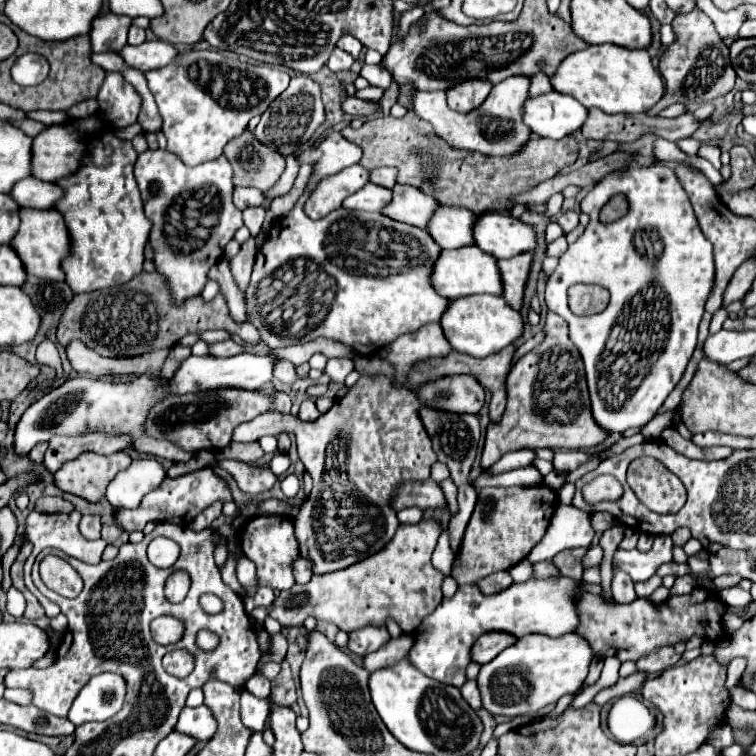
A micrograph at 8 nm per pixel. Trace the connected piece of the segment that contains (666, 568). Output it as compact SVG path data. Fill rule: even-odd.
M667 563L667 565L661 565L657 569L657 575L659 577L665 577L665 575L673 575L673 577L683 577L683 575L689 575L689 565L679 565L679 563Z

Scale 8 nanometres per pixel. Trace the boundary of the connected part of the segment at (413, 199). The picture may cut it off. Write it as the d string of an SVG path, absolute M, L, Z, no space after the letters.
M395 185L391 191L393 199L387 207L383 207L381 213L395 221L415 227L425 227L433 211L439 207L439 203L433 197L421 193L411 185Z

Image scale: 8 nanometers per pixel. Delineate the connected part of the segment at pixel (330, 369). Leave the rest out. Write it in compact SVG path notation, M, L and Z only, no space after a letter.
M329 359L325 367L325 373L331 377L331 381L337 381L337 383L343 383L351 371L353 371L351 359Z

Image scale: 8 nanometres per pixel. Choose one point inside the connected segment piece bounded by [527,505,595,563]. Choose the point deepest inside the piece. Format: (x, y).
(569, 528)

